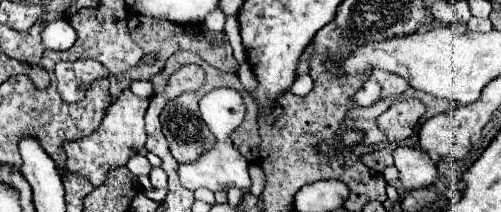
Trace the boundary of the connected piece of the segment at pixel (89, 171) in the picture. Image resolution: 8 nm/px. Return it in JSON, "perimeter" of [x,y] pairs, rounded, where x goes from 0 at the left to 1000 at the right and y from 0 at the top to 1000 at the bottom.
{"perimeter":[[[250,420],[242,458],[214,514],[206,580],[190,627],[182,627],[174,656],[162,665],[142,665],[130,675],[130,722],[134,722],[134,788],[138,807],[154,807],[170,825],[190,882],[210,854],[214,807],[230,788],[246,788],[261,731],[269,731],[293,665],[289,627],[289,524],[297,505],[293,467],[281,467],[261,439],[261,420]]]}

